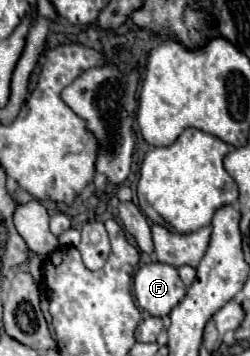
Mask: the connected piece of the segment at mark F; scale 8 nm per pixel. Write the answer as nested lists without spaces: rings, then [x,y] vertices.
[[[150,262],[138,268],[134,276],[134,292],[142,310],[152,316],[166,316],[184,298],[186,286],[174,266]]]

